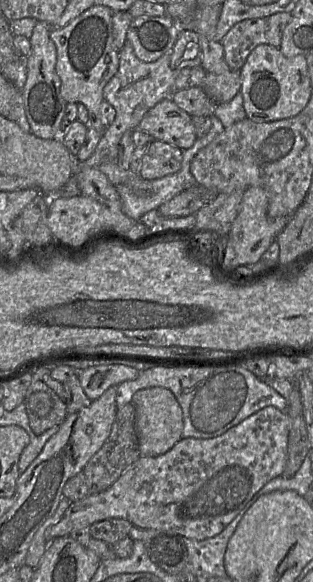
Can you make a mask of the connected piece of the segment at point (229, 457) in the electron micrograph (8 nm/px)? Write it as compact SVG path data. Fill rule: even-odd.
M268 406L247 417L218 437L209 439L182 438L169 451L162 455L140 456L107 490L98 494L90 494L81 500L71 503L61 520L46 531L46 541L51 542L55 538L69 536L73 530L90 527L93 523L106 519L125 519L138 528L166 531L187 539L204 540L212 538L218 535L240 513L266 483L282 475L287 461L289 431L290 418L287 415L287 411L283 412L273 406Z

